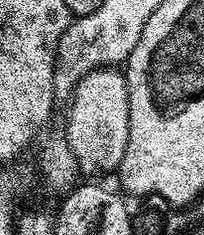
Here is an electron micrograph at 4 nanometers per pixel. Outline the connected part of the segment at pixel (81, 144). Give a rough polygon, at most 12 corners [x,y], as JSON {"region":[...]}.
{"region":[[116,68],[70,101],[66,145],[81,175],[115,171],[130,136]]}

